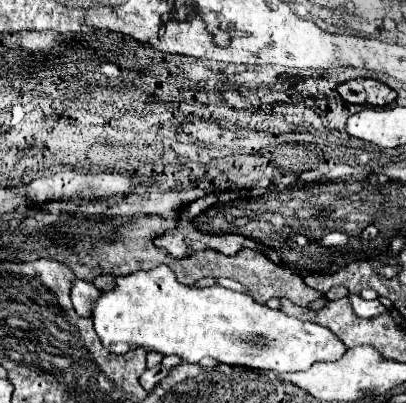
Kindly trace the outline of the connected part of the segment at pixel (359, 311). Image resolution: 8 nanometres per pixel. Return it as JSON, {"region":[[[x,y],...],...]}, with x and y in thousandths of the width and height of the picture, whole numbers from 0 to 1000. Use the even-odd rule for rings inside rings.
{"region":[[[857,730],[857,744],[862,744],[862,754],[867,754],[872,779],[887,784],[887,789],[921,789],[921,784],[936,784],[936,779],[956,774],[956,769],[936,754],[936,744],[897,744],[897,739],[887,739],[882,730]]]}

